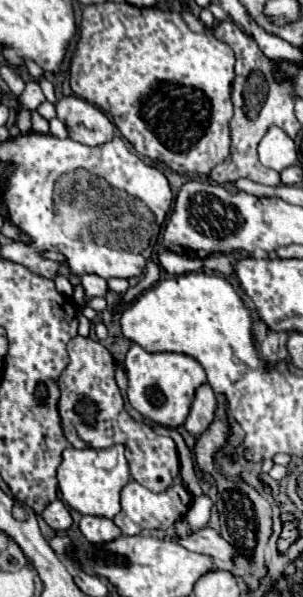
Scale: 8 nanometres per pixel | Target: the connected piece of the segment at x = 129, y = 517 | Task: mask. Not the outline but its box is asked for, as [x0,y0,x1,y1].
[113,480,193,534]

